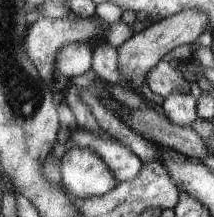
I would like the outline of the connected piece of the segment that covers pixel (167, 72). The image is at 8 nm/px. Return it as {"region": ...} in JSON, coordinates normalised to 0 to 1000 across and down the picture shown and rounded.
{"region":[[[752,276],[687,350],[692,406],[776,461],[813,415],[888,433],[893,382],[869,369],[860,341],[813,313],[790,286]]]}

